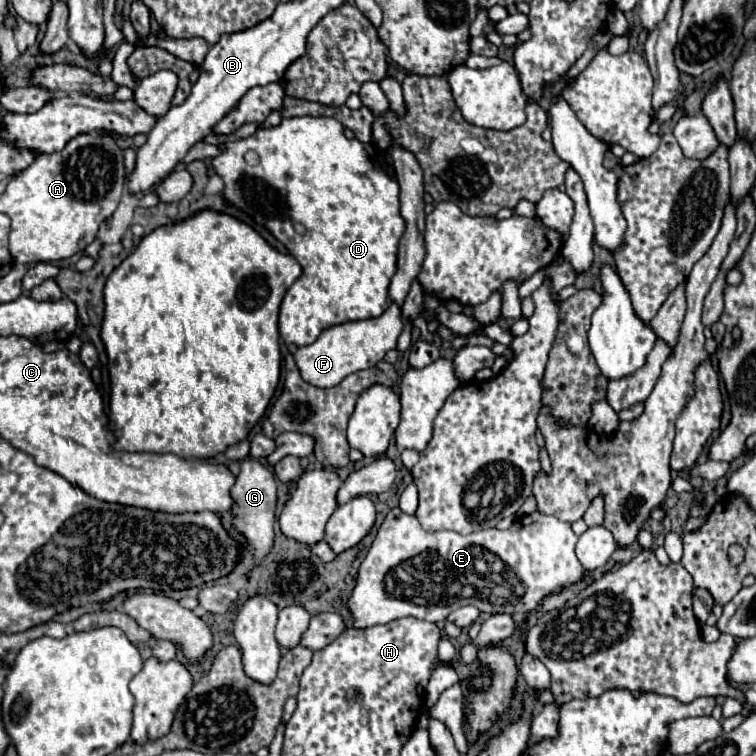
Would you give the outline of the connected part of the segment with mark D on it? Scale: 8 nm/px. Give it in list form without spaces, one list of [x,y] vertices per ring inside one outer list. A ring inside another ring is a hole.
[[[291,117],[291,119],[283,119],[277,127],[271,129],[257,129],[251,137],[241,139],[241,141],[231,141],[221,145],[223,153],[219,157],[213,159],[213,167],[215,171],[223,177],[225,187],[223,187],[223,195],[229,203],[237,205],[239,209],[243,209],[247,215],[251,215],[259,225],[265,225],[291,253],[293,257],[297,257],[297,261],[303,267],[303,275],[297,279],[297,289],[289,289],[283,297],[281,303],[281,311],[279,311],[279,333],[283,337],[283,341],[287,345],[311,345],[321,331],[325,331],[327,327],[333,325],[341,325],[347,321],[357,321],[357,319],[369,319],[369,317],[379,317],[387,307],[389,307],[389,295],[387,295],[387,287],[391,277],[397,271],[397,247],[399,247],[399,239],[405,231],[405,219],[401,217],[399,211],[399,185],[389,179],[389,175],[385,173],[379,157],[377,157],[377,147],[369,143],[369,147],[357,139],[347,139],[343,133],[343,125],[339,125],[337,119],[333,117]]]

